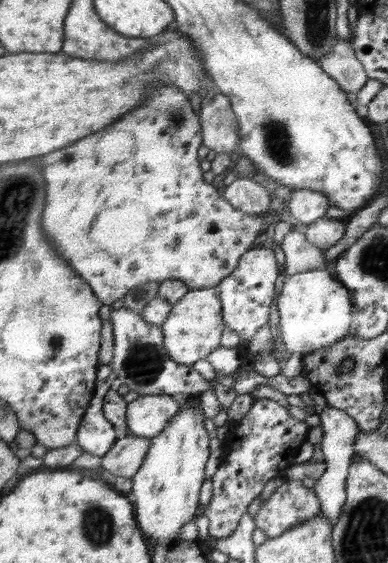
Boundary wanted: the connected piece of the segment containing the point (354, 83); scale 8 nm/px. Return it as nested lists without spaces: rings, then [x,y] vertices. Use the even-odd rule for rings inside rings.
[[[341,38],[339,43],[332,47],[331,52],[319,58],[318,64],[346,92],[357,93],[369,79],[356,58],[350,40]]]

